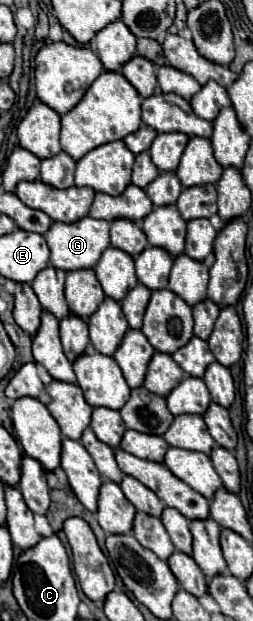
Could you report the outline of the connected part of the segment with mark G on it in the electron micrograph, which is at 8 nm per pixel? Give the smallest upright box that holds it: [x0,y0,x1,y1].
[47,216,109,272]

